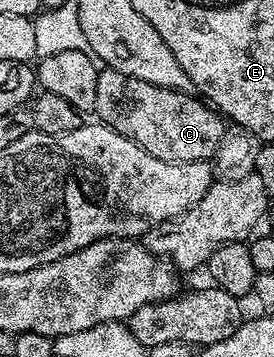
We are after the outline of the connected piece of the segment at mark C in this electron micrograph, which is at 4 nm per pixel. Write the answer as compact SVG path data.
M109 69L99 70L94 111L107 127L169 163L213 160L227 128L223 116L197 94L148 85L148 81L136 81L136 77Z

